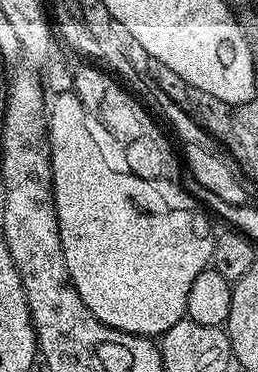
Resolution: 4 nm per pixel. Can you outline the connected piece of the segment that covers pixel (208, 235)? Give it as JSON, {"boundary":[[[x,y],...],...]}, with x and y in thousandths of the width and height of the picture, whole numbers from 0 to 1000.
{"boundary":[[[283,242],[205,258],[186,288],[194,336],[194,441],[209,478],[209,559],[225,575],[248,702],[310,809],[403,874],[481,895],[624,906],[682,863],[721,855],[729,777],[775,734],[818,715],[833,613],[814,613],[779,565],[659,556],[593,489],[550,484],[500,457],[465,470],[415,457],[395,419],[349,379],[333,336],[349,328],[326,282]]]}

